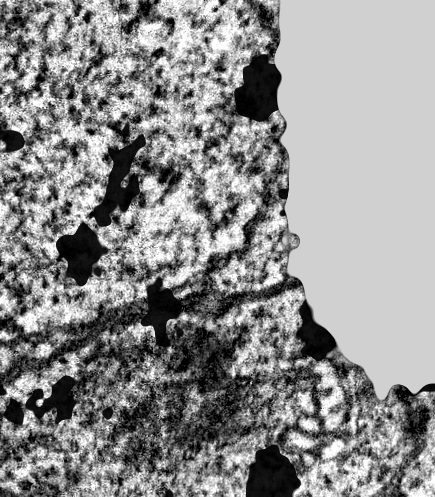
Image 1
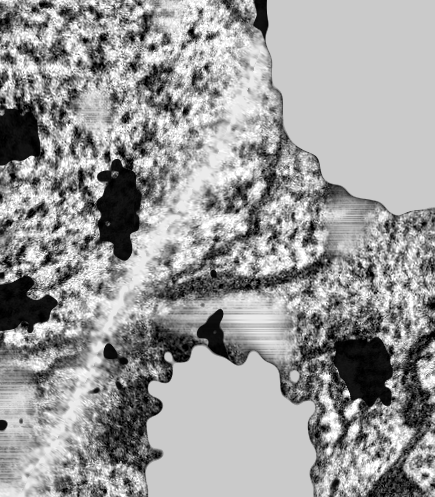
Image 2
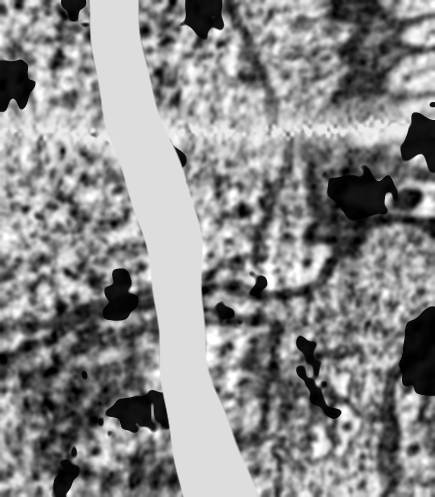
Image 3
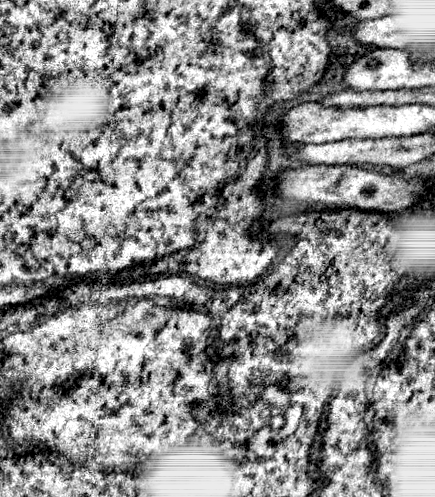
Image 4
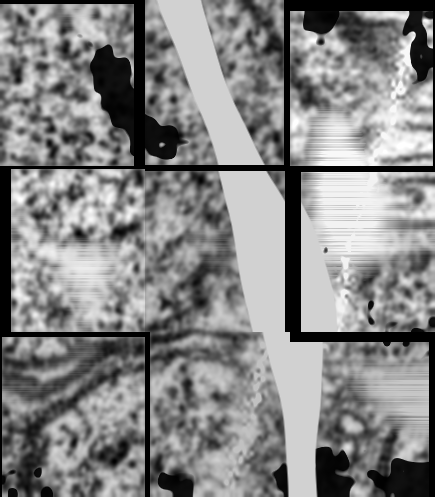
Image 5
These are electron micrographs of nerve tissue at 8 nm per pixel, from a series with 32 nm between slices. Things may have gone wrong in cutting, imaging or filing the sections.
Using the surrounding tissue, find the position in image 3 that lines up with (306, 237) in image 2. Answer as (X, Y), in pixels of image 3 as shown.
(305, 262)

